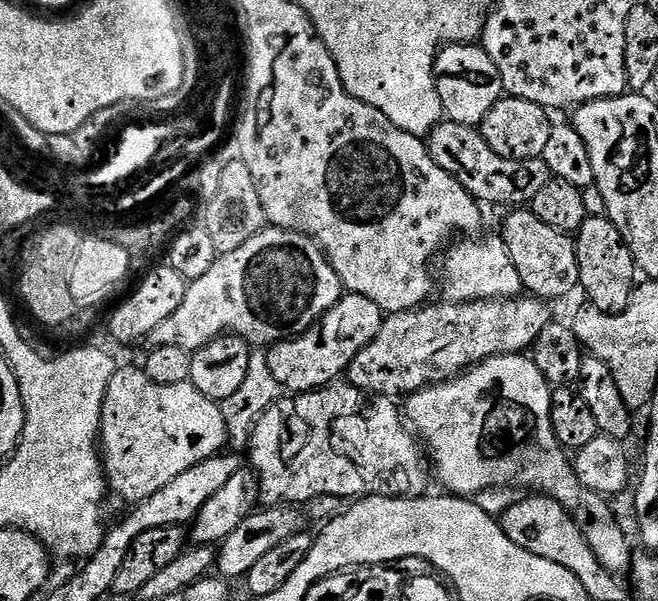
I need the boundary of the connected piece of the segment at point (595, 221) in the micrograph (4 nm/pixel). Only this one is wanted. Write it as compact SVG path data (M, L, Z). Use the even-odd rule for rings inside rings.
M606 216L589 217L576 236L576 258L579 264L579 287L584 288L587 301L603 313L621 313L629 304L638 274L633 256L621 232Z

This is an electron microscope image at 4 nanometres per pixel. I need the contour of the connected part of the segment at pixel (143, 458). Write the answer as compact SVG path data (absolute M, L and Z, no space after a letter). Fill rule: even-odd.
M117 367L116 373L110 378L110 386L106 390L106 398L102 406L102 414L100 415L100 439L99 447L102 449L102 463L104 465L104 474L108 481L109 489L113 493L117 492L124 500L132 500L131 502L139 502L144 497L154 494L158 490L162 490L162 486L166 486L166 482L174 482L174 478L178 478L178 474L186 474L186 470L190 470L194 466L198 466L202 462L206 462L211 456L221 455L225 449L228 440L226 421L223 418L220 404L202 394L191 383L187 382L180 385L159 385L147 376L145 369Z

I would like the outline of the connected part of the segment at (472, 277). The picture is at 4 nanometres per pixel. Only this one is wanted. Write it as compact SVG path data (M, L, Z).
M484 235L457 239L443 253L444 273L438 276L438 288L444 291L442 296L445 301L510 299L519 297L525 291L524 284L518 278L518 270L510 258L510 250L506 250L503 235Z

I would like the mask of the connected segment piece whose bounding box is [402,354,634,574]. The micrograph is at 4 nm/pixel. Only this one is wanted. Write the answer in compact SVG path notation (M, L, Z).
M528 354L505 355L496 357L486 357L480 363L471 365L467 371L463 371L460 375L456 375L444 383L429 384L428 387L414 392L407 397L408 405L403 405L402 412L406 417L407 423L410 425L411 431L418 437L419 443L426 449L427 459L430 461L431 471L434 473L434 480L441 484L445 493L454 497L476 498L479 492L484 492L487 488L504 488L509 484L512 488L528 488L529 493L549 496L559 502L565 510L572 516L572 520L578 526L578 530L582 532L582 538L586 540L590 546L590 550L594 552L598 562L603 568L610 573L620 574L620 571L627 569L633 557L633 551L628 550L629 537L622 531L617 523L616 517L613 516L613 505L609 503L605 497L599 492L592 492L586 486L582 486L582 482L578 478L578 474L574 471L573 461L570 459L569 453L561 448L558 438L552 429L552 419L550 418L550 402L552 401L553 385L548 383L546 378L542 378L542 370L538 370L538 366Z

